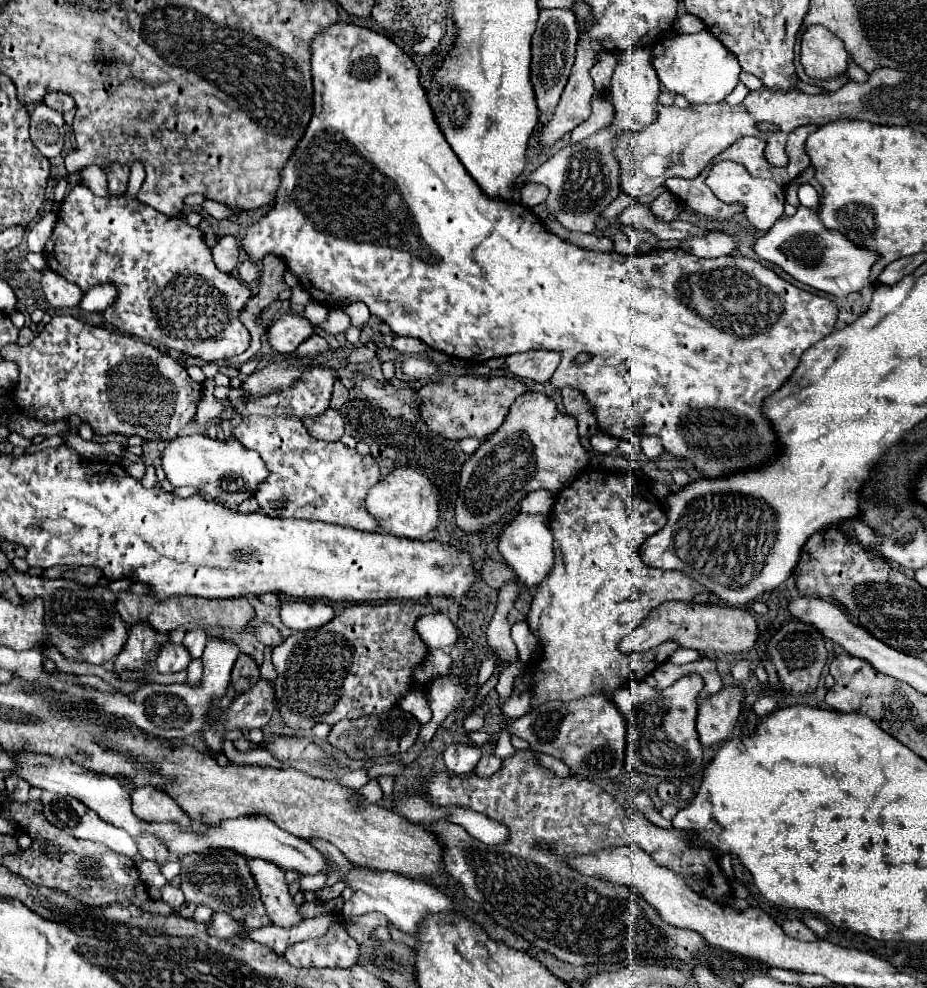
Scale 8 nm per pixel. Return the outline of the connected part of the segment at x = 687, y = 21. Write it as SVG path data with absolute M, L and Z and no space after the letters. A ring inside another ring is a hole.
M682 14L682 16L678 16L676 18L676 22L674 22L674 28L678 30L678 32L684 32L684 34L692 34L692 32L700 32L700 30L704 30L704 24L696 18L696 16L692 16L692 14Z

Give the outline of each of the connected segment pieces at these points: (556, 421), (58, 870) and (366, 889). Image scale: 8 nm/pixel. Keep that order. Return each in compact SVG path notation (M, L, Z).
M526 392L514 400L510 412L500 426L482 446L464 462L458 486L458 500L456 500L456 524L464 532L482 532L494 524L500 524L506 516L510 516L518 504L534 490L550 490L560 492L588 466L590 456L580 444L576 418L570 414L562 414L556 408L556 402L540 392Z
M36 800L34 804L16 804L12 802L14 818L20 824L20 828L34 838L32 846L22 856L6 856L4 866L12 870L14 874L46 886L54 890L62 890L80 902L88 906L106 906L112 902L134 902L138 908L146 908L158 914L172 914L174 910L166 902L152 902L146 894L146 886L136 878L134 862L126 856L114 854L112 850L106 850L102 844L94 844L88 840L78 840L68 834L64 834L60 828L50 824L44 816L42 802Z
M356 868L346 876L346 882L352 886L354 896L348 900L348 904L342 908L344 918L358 916L358 914L368 914L368 912L382 912L398 930L410 936L418 936L420 924L434 914L450 912L456 910L456 902L446 896L442 890L422 882L422 880L412 880L408 876L400 876L396 872L372 872L366 868Z

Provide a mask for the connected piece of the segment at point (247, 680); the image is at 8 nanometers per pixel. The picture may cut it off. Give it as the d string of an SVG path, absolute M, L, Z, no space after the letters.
M240 654L240 658L232 668L232 684L236 688L236 694L242 694L258 680L260 680L260 666L256 664L256 660L248 654Z

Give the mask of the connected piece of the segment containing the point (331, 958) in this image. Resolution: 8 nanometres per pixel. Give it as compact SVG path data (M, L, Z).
M336 922L324 938L296 942L286 948L284 958L292 966L330 966L350 968L358 962L358 944L346 934L344 924Z

